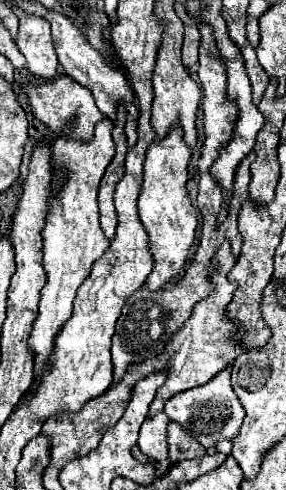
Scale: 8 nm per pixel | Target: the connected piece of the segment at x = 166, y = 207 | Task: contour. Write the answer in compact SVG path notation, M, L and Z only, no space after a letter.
M172 129L166 139L154 141L148 149L144 163L144 183L142 193L138 197L138 215L148 233L150 253L154 259L154 269L146 279L146 287L150 291L162 289L178 271L186 265L188 251L194 243L196 225L198 225L198 209L192 205L186 181L188 181L188 163L190 149L182 139L182 129Z

